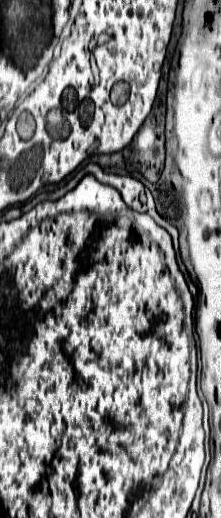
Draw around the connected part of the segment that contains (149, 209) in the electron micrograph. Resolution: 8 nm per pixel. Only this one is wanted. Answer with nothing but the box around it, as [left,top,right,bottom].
[21,163,198,302]

